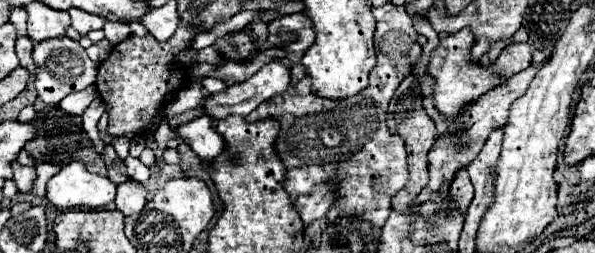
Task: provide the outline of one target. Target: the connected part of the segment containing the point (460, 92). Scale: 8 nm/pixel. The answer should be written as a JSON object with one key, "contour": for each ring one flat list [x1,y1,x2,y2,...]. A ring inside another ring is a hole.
{"contour":[[468,28,460,30,458,34,446,36,444,40,440,40,440,46,430,54,430,64,428,64,428,72,436,78,436,88,434,88,434,104,436,108,446,116,446,118,456,118,460,114,460,110,464,108,464,104,476,100,478,96,482,96,484,92,492,90,494,86,502,84,504,80,500,80,500,76,496,72,492,72,490,68,480,68,476,64,472,64,472,56,470,56,470,48,474,44,474,36,470,34]]}

